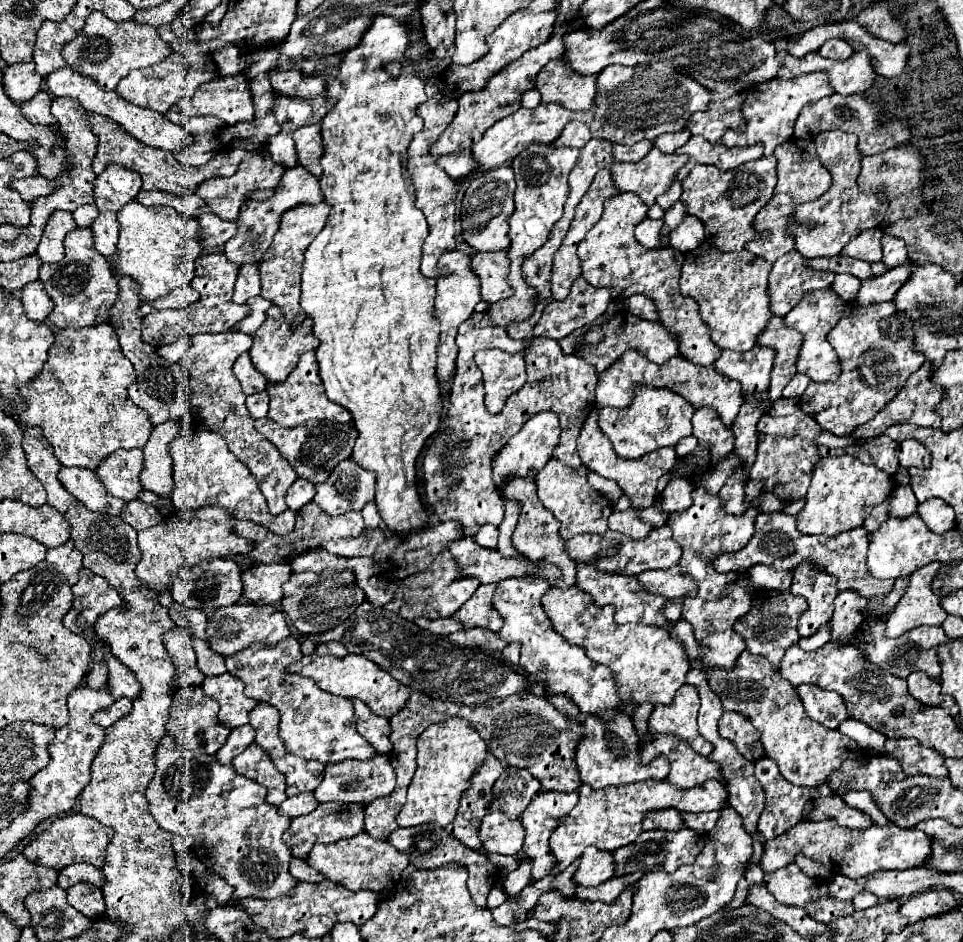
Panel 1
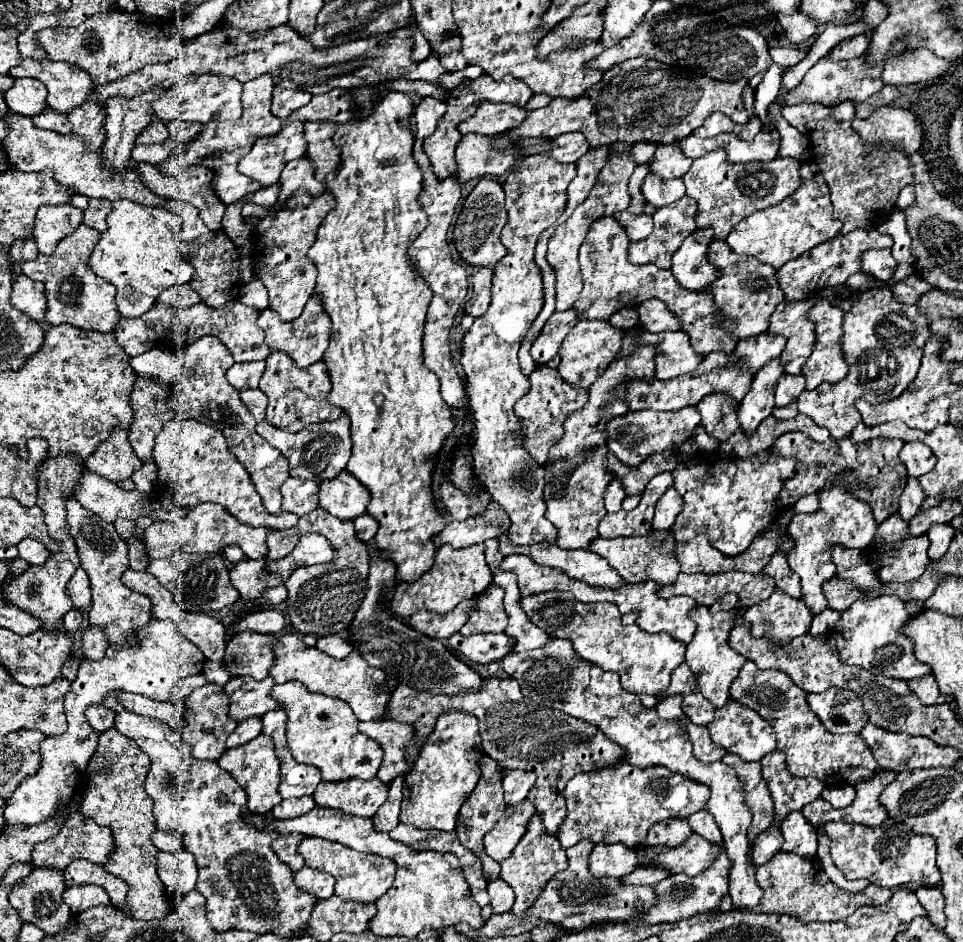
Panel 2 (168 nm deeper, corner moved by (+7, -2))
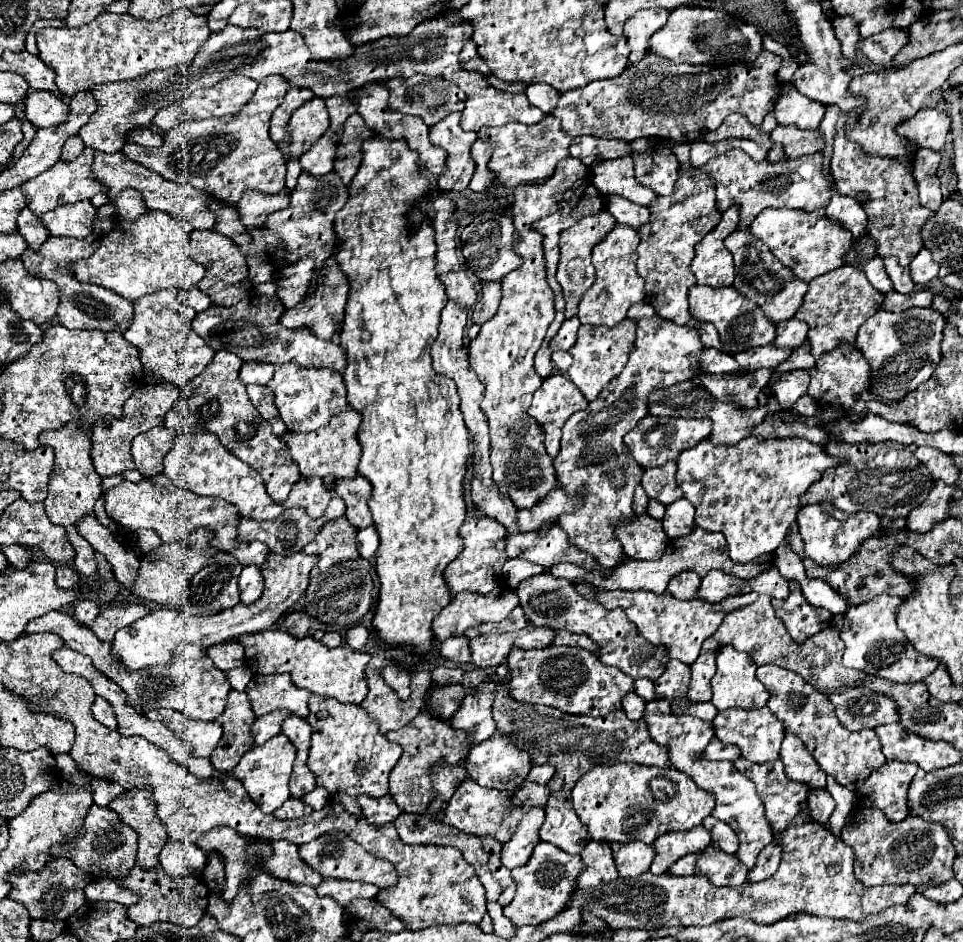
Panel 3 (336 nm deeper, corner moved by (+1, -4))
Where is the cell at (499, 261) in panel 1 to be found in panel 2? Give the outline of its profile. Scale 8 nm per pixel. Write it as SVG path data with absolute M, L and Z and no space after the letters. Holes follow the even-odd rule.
M474 267L472 269L472 297L464 305L464 311L472 317L480 317L488 311L490 305L490 281L492 269L490 267Z

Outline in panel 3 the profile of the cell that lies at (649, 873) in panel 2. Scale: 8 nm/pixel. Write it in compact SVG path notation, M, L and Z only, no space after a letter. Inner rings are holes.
M698 853L686 855L680 861L676 861L668 873L670 875L692 875L694 873L694 867L696 867L696 859L698 859Z

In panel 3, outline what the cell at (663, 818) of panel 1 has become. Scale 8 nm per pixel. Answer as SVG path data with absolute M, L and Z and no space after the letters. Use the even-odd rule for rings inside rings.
M702 825L682 831L682 833L666 833L666 837L658 837L658 841L654 841L654 847L658 849L658 853L656 853L656 859L652 861L650 871L654 875L662 875L680 857L684 857L688 853L704 851L710 843L712 843L710 833Z

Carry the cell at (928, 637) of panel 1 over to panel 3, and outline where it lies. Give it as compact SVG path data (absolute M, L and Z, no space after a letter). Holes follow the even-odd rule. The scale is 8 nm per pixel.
M878 595L862 605L852 605L844 615L844 627L840 631L842 641L846 643L844 651L844 667L858 669L870 673L874 677L898 681L898 683L914 683L924 681L936 667L938 661L926 657L914 649L914 645L906 639L906 635L896 625L896 609L902 603L896 595Z

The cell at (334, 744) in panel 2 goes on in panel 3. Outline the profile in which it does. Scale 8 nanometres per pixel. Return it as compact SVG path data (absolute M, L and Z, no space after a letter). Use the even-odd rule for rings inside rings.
M312 695L306 721L314 729L308 767L316 775L316 783L328 789L330 799L340 803L350 815L362 817L358 795L388 795L388 775L402 755L402 747L388 741L380 733L378 723L360 705L344 705L330 697Z

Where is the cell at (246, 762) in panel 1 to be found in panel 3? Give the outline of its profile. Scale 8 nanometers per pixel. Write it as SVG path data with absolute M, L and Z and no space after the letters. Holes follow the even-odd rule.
M278 735L270 741L266 741L264 745L258 745L254 749L250 749L250 753L246 753L242 757L242 761L234 767L232 773L246 785L246 791L250 793L250 799L262 809L262 813L274 813L290 797L288 781L290 781L294 759L296 759L294 745L284 735Z

